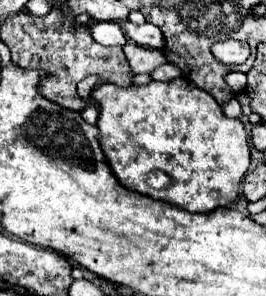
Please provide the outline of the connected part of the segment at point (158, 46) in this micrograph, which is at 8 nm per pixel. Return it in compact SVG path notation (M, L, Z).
M123 22L121 28L123 28L123 30L127 32L127 36L129 36L133 42L137 42L139 46L155 48L155 50L163 50L163 46L165 46L163 32L161 32L157 26L149 24L149 22L145 22L143 26L135 26L135 24L131 24L131 22Z

